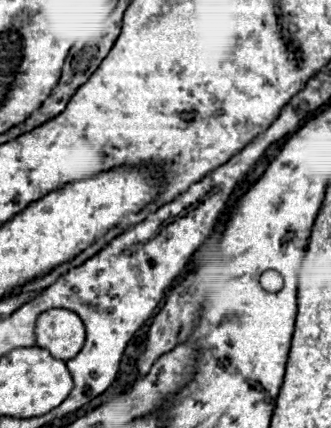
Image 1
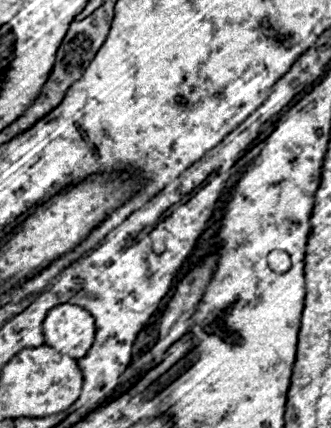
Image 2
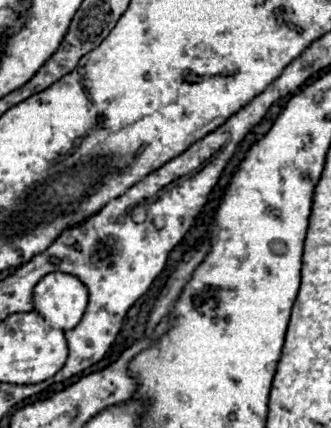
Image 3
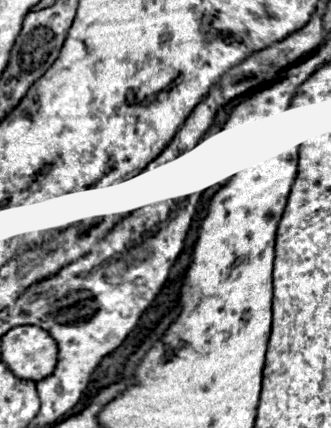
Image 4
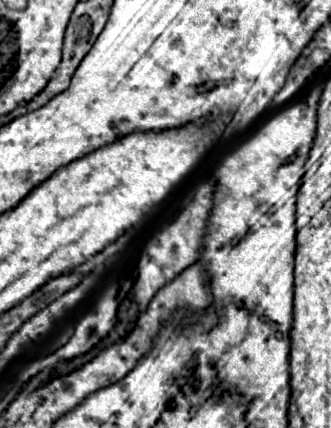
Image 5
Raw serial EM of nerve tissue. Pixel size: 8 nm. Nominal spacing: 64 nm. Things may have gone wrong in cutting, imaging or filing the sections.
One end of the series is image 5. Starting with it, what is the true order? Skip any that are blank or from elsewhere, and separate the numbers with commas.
5, 1, 2, 3, 4

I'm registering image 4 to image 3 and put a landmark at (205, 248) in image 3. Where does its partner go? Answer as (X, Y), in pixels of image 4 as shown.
(179, 306)

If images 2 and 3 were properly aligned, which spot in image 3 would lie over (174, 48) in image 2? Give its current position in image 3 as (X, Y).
(193, 25)

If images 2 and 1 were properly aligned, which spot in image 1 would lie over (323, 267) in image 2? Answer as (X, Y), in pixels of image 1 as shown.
(314, 290)

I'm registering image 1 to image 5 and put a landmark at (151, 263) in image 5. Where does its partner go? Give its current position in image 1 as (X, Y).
(161, 332)

